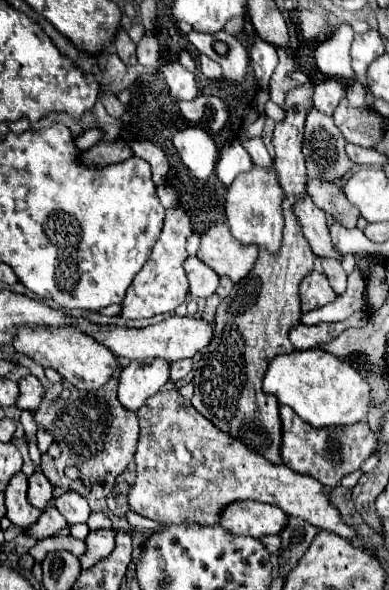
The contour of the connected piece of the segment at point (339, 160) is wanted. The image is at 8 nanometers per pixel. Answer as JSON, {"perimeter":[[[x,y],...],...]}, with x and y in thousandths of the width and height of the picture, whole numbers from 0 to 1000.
{"perimeter":[[[802,185],[787,198],[781,225],[792,303],[828,300],[838,307],[864,307],[864,300],[879,300],[889,290],[900,290],[905,273],[895,269],[884,246],[884,229],[859,212],[859,202]]]}

